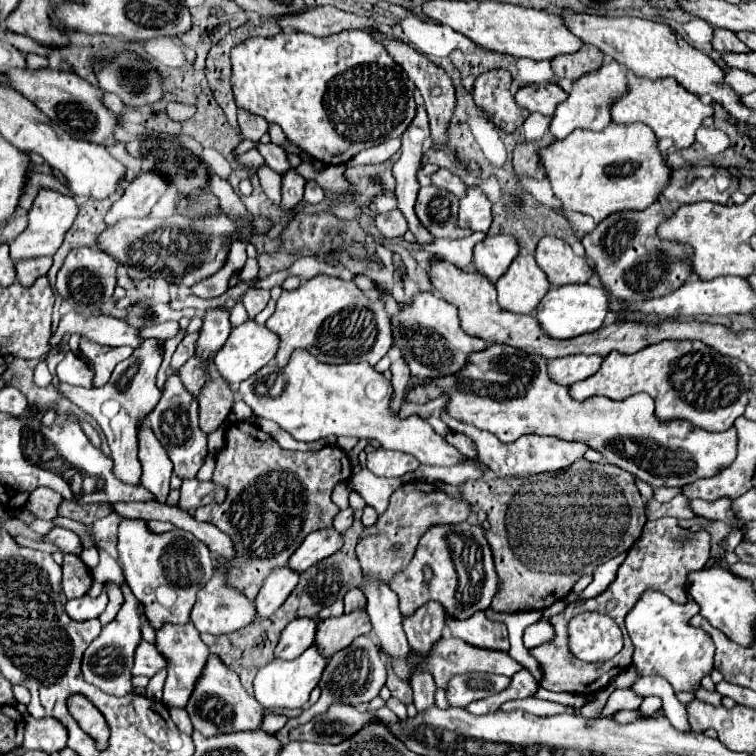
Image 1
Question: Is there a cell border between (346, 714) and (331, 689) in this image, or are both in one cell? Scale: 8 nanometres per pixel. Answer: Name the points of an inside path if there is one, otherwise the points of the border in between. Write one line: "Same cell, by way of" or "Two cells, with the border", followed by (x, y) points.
Two cells, with the border (289, 742), (289, 732), (292, 729), (301, 727), (314, 717), (327, 713), (332, 705), (346, 704), (357, 708), (364, 708)

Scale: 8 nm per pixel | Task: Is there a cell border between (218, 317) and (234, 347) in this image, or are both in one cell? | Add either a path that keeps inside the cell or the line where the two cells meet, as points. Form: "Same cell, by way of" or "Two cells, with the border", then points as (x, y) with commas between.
Two cells, with the border (216, 373), (213, 358), (216, 356), (216, 353), (220, 352), (220, 349), (222, 349), (224, 343), (228, 340), (228, 337), (230, 336), (233, 327)

